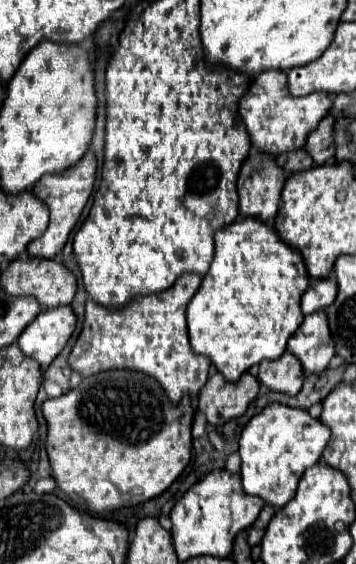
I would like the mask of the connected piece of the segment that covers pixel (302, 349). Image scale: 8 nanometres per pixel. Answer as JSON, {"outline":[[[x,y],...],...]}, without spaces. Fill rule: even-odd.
{"outline":[[[310,314],[310,318],[304,318],[300,328],[288,340],[286,350],[300,360],[306,374],[324,372],[334,356],[334,342],[330,342],[326,314]]]}

